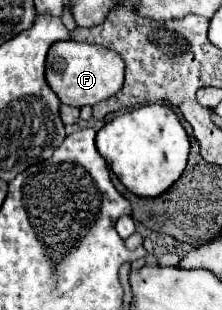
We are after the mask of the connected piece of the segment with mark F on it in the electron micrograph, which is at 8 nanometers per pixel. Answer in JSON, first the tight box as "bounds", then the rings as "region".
{"bounds":[45,42,125,106],"region":[[[55,42],[47,52],[45,62],[45,78],[51,90],[59,96],[59,100],[67,106],[93,106],[105,98],[115,96],[123,86],[125,62],[117,56],[117,52],[107,50],[105,46],[91,46],[85,42]]]}

